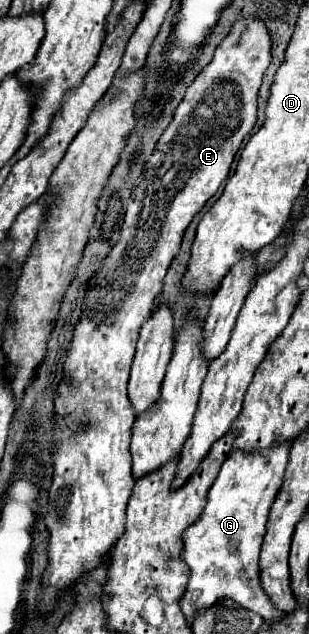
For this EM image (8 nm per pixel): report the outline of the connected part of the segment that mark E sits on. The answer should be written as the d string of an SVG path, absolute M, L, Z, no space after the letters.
M246 16L234 22L230 34L218 44L212 62L188 86L184 100L178 104L174 112L174 120L160 136L156 150L148 158L144 172L138 178L138 184L128 202L120 240L116 242L112 252L104 258L102 268L90 280L88 294L84 296L82 302L82 318L76 324L76 332L64 362L64 380L60 382L58 396L56 396L58 438L56 438L56 450L52 454L54 478L48 496L50 504L44 518L50 530L50 546L48 546L50 566L44 574L44 594L40 596L44 602L42 610L54 604L56 596L64 586L72 586L84 572L98 566L102 556L124 532L126 504L134 486L132 466L130 466L132 456L128 454L128 450L130 450L132 424L136 420L136 412L128 398L126 386L130 376L130 364L134 358L136 338L140 332L138 328L140 324L144 324L144 320L154 308L156 296L162 292L162 278L166 276L172 258L178 254L186 226L192 222L194 214L202 210L206 200L226 180L232 160L244 136L250 134L250 130L256 124L258 88L262 84L262 76L272 58L270 50L272 50L272 42L270 42L268 26L262 20Z

